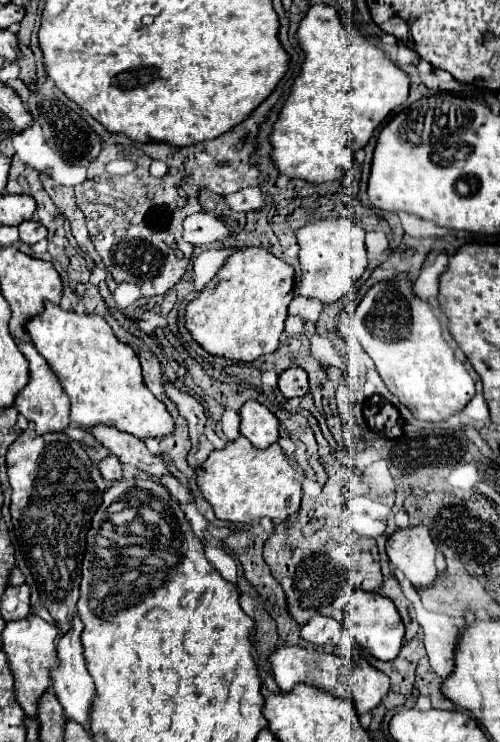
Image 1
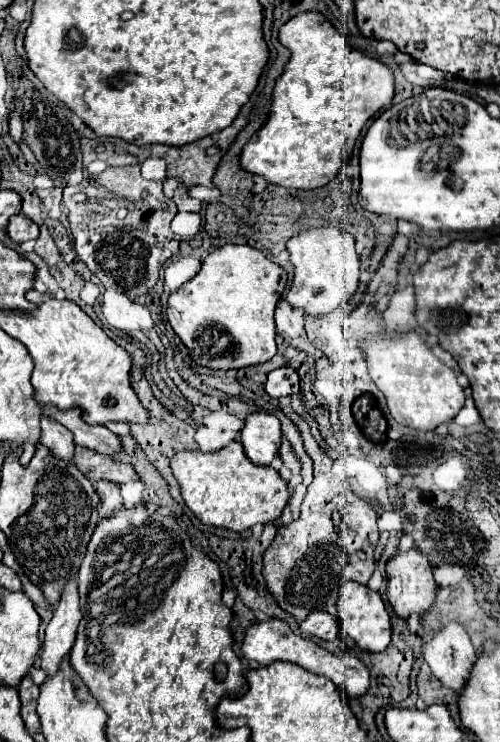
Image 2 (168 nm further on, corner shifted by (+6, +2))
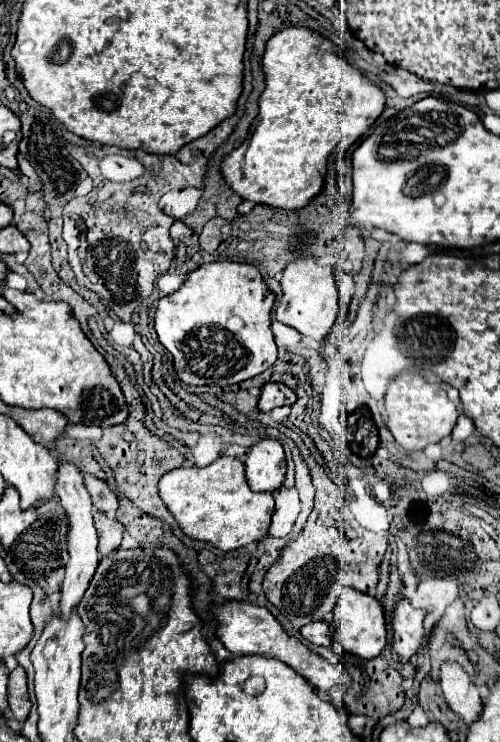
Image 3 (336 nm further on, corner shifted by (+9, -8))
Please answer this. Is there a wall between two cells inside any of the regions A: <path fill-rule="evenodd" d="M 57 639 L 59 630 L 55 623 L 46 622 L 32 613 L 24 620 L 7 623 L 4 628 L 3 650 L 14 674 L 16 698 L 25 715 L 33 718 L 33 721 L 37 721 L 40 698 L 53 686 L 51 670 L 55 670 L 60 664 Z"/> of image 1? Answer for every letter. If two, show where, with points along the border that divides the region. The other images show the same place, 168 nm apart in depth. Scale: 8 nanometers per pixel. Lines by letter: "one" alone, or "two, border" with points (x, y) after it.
A: one

